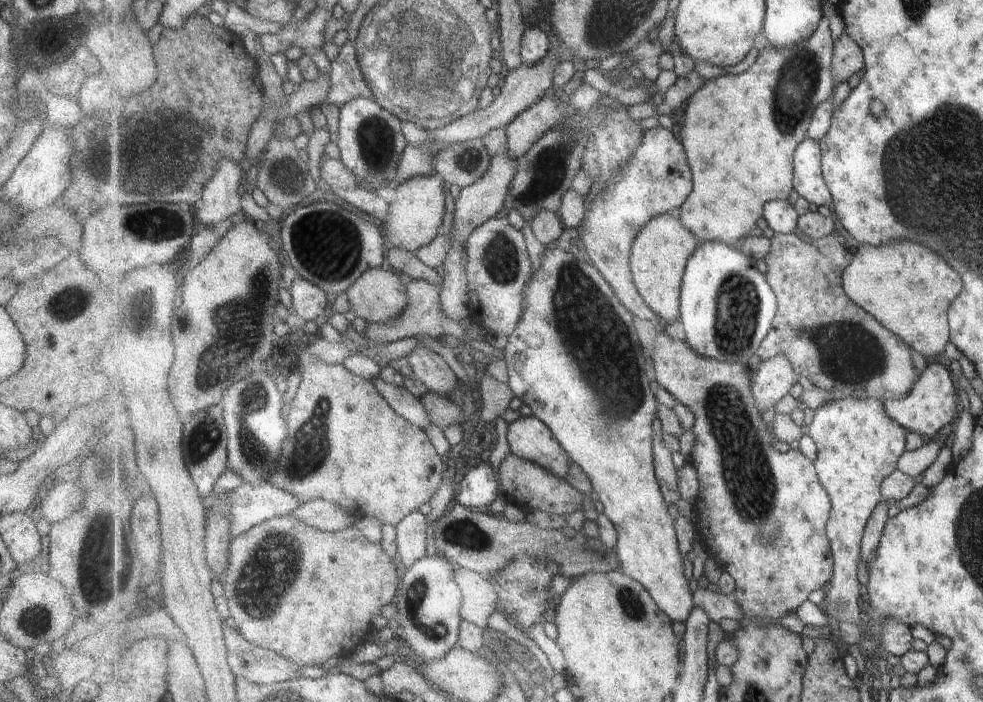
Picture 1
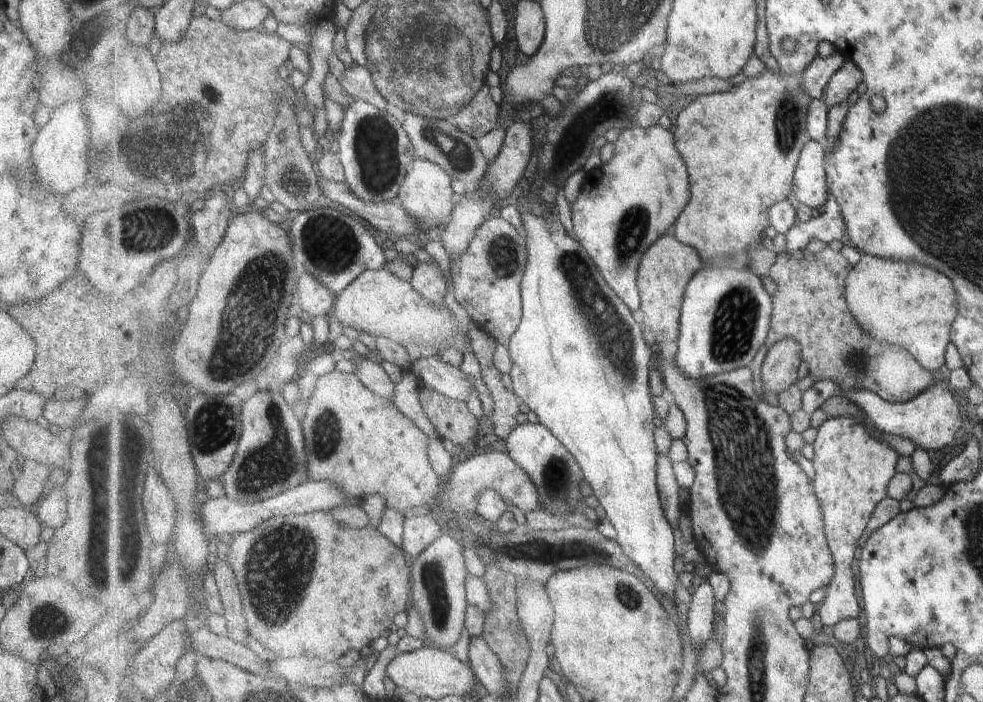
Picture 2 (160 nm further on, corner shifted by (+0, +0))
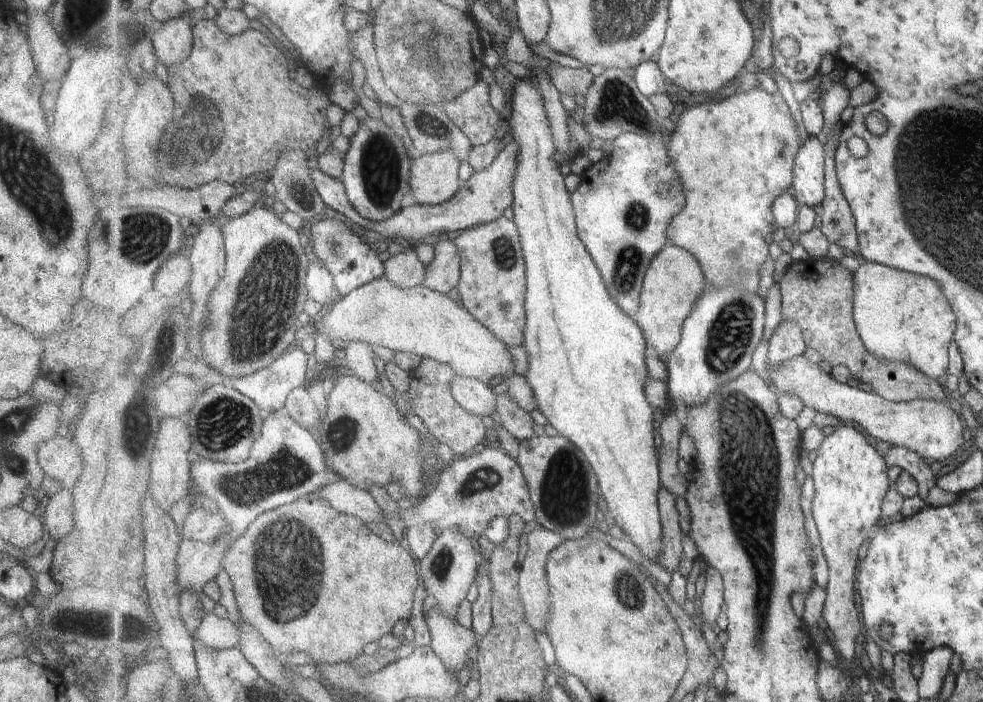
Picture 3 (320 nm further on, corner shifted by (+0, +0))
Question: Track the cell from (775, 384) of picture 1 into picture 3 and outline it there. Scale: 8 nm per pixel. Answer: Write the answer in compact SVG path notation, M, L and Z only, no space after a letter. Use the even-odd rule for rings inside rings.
M781 322L769 340L768 366L777 368L783 362L792 360L797 356L803 356L807 344L803 338L803 330L794 322Z

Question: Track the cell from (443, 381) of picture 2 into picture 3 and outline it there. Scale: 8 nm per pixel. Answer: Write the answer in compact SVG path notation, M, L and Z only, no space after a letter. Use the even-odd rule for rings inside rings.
M456 375L451 390L457 403L471 414L490 417L497 413L497 395L491 392L491 386Z

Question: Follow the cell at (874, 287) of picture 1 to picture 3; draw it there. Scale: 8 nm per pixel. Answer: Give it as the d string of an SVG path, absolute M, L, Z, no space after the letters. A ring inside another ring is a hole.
M867 261L854 275L854 319L861 339L877 358L899 360L935 381L945 372L947 344L956 331L956 316L943 292L937 288L937 282L925 276Z

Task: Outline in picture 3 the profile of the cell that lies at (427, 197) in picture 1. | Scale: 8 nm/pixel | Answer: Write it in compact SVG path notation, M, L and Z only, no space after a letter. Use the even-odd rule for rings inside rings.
M453 150L416 155L412 161L409 182L416 203L422 206L437 206L456 197L463 186L459 181L459 165Z

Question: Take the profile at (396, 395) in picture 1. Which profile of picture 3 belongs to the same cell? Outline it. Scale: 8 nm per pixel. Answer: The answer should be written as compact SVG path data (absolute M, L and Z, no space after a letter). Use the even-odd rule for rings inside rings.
M354 341L343 346L345 360L343 370L356 375L369 385L379 381L379 372L375 368L375 352L371 345L362 341Z

